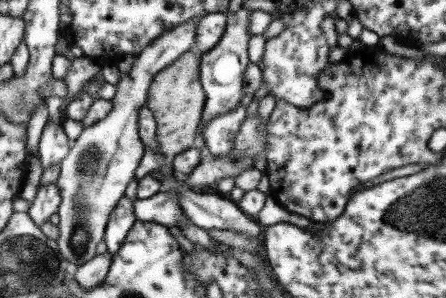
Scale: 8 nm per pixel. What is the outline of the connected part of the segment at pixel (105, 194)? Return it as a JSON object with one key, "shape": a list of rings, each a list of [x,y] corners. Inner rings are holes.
{"shape":[[[201,16],[163,32],[161,37],[150,42],[136,57],[129,72],[123,73],[117,83],[112,100],[112,110],[105,119],[84,127],[81,135],[71,144],[68,156],[60,161],[60,173],[56,181],[61,203],[58,207],[59,251],[76,268],[96,256],[95,248],[104,239],[106,225],[118,201],[125,196],[134,173],[145,153],[138,130],[138,109],[145,106],[150,82],[155,74],[171,65],[186,51],[195,48],[196,27]]]}

